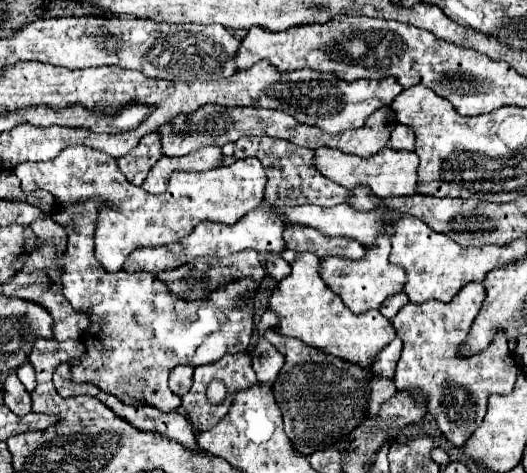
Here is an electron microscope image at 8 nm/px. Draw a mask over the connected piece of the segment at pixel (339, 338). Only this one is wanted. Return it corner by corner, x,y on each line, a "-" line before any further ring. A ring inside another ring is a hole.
314,253
296,255
290,275
278,283
278,289
272,293
268,303
268,307
276,315
280,315
280,323
276,329
288,337
296,337
304,341
306,345
338,355
350,363
368,367
374,355
382,347
386,347
390,339
394,339
396,331
392,323
378,309
370,309
366,313
354,315
342,303
342,299
326,287
326,283
318,275
318,269
320,269
320,259

